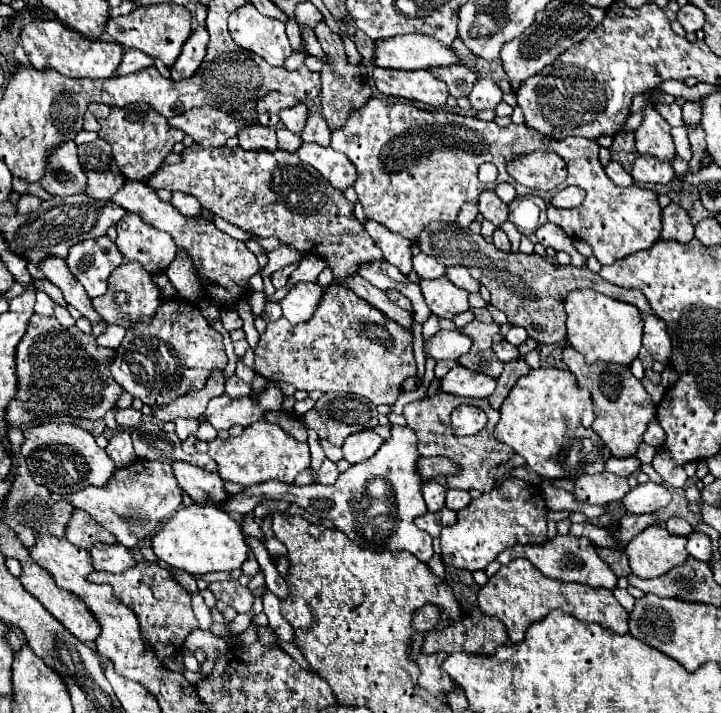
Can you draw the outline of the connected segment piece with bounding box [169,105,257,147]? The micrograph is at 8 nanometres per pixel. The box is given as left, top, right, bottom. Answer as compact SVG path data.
M197 107L187 113L169 119L169 125L181 129L185 135L193 137L201 147L223 147L227 137L237 135L243 127L257 125L255 121L243 121L215 107Z

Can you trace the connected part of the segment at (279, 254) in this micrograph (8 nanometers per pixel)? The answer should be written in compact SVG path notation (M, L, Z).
M281 245L279 249L271 251L267 257L269 257L269 263L265 265L265 269L261 269L261 277L263 277L265 293L267 293L267 299L269 299L269 297L275 293L273 283L271 283L271 275L273 275L273 271L277 271L277 269L281 269L281 267L289 265L289 263L299 263L299 261L303 259L303 255L295 253L291 247Z

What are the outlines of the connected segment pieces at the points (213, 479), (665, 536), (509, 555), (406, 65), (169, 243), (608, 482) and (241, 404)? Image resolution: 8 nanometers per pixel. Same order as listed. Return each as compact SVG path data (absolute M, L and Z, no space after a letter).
M173 461L173 475L193 503L203 505L203 501L213 501L213 505L219 505L219 501L227 497L223 481L217 473L203 473L203 469L191 463Z
M651 525L651 529L633 537L625 553L629 557L631 571L641 579L653 579L687 559L687 539L667 533L661 525Z
M557 535L555 539L543 543L543 545L515 545L513 549L507 549L505 553L499 555L501 563L507 563L515 557L525 557L529 559L543 575L557 579L557 581L575 581L583 583L589 587L605 587L605 589L615 589L617 587L617 575L611 571L611 567L599 559L595 553L595 545L587 537L573 537L573 535Z
M399 35L375 41L375 55L371 63L375 67L413 71L459 63L459 59L453 49L439 45L439 41L435 41L433 37Z
M129 213L117 223L115 245L127 261L137 261L151 275L163 273L177 253L177 245L167 233L147 225L135 213Z
M597 473L583 475L575 483L575 497L589 505L609 505L613 501L621 501L629 491L629 483L625 477L613 473Z
M269 383L261 395L247 395L241 399L231 399L227 395L215 397L205 411L207 421L217 431L227 431L233 425L247 427L257 423L269 411L285 411L283 409L283 395L275 383Z

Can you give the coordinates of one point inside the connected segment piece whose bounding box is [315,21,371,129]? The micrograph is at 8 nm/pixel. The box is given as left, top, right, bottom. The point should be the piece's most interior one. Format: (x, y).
(350, 83)

